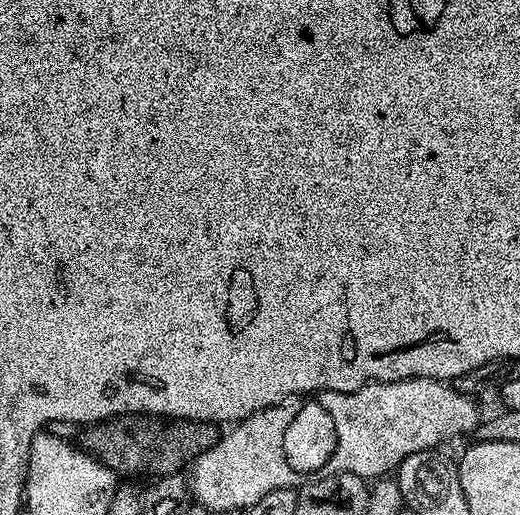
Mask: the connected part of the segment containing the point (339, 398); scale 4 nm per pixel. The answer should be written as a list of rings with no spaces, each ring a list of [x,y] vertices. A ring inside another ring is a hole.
[[[404,379],[398,383],[366,383],[358,391],[319,391],[315,399],[323,414],[333,426],[333,451],[326,453],[320,460],[320,467],[327,469],[327,474],[338,475],[341,471],[355,473],[366,481],[376,481],[396,472],[401,462],[411,453],[431,451],[440,448],[441,443],[461,435],[464,431],[476,432],[476,398],[459,393],[448,382],[439,379]]]

